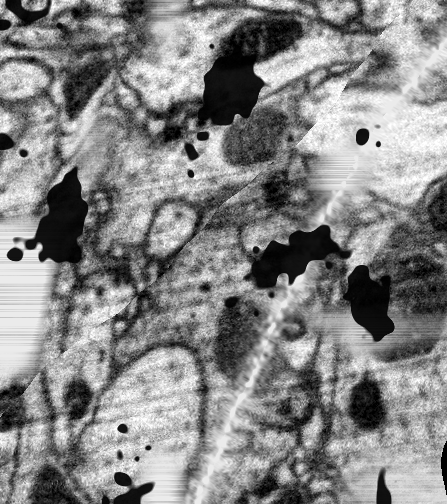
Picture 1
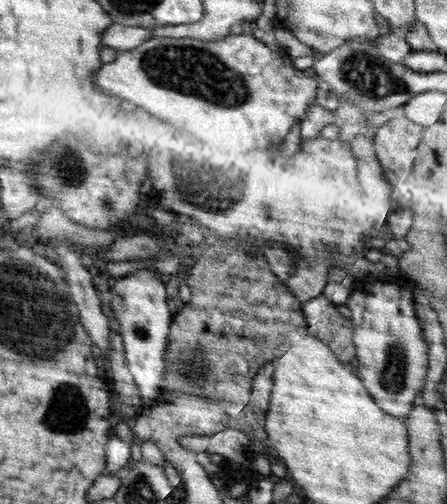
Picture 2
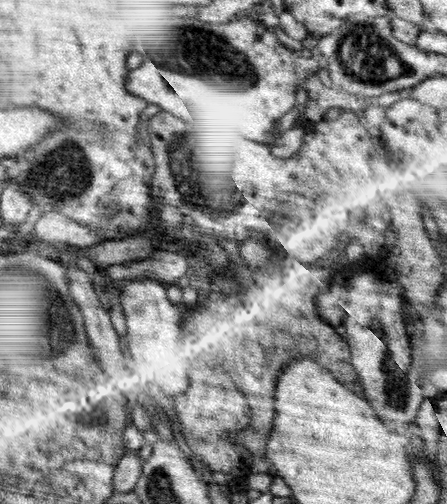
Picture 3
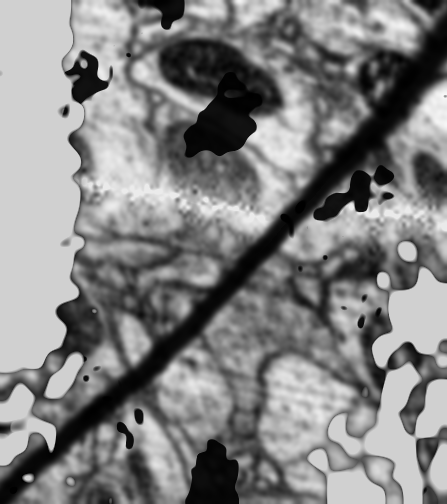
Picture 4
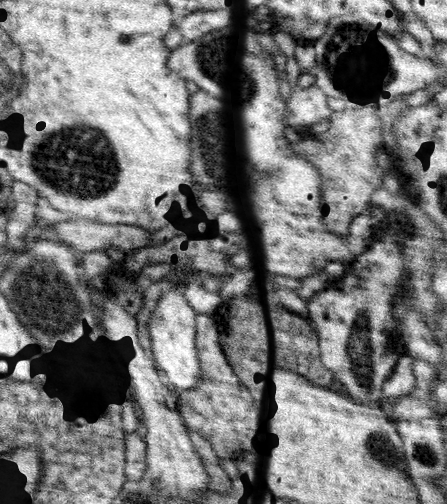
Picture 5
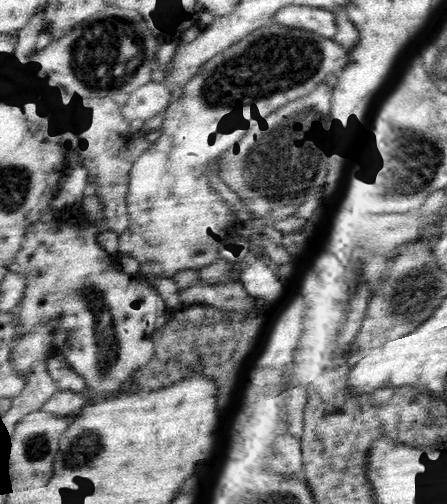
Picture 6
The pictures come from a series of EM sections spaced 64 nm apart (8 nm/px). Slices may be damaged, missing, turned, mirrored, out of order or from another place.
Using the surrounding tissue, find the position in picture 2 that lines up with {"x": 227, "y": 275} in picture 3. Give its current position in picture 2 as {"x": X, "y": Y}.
{"x": 225, "y": 274}

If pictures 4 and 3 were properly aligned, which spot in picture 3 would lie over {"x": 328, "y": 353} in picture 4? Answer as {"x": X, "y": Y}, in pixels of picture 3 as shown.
{"x": 344, "y": 370}

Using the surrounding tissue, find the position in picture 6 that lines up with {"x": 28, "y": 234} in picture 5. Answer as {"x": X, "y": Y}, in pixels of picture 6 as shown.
{"x": 440, "y": 232}

